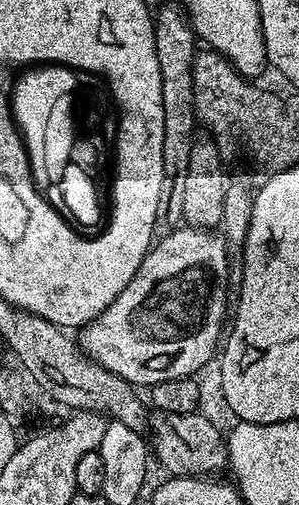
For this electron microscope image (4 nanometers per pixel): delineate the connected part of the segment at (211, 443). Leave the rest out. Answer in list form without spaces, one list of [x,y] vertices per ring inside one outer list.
[[[201,411],[183,415],[163,413],[152,418],[151,449],[155,454],[156,464],[158,461],[166,469],[166,474],[174,477],[209,477],[220,474],[217,472],[221,468],[223,470],[226,468],[229,460],[226,438],[203,414]]]

